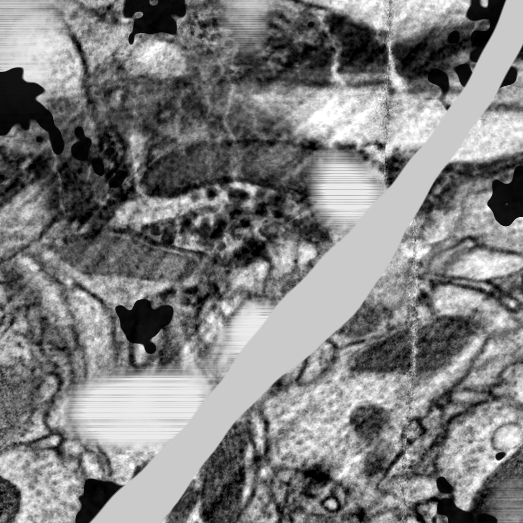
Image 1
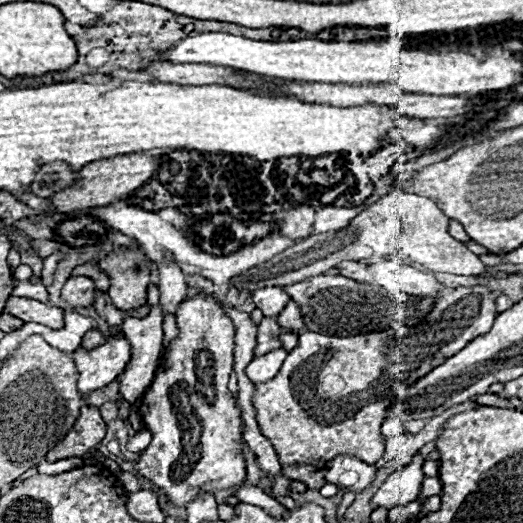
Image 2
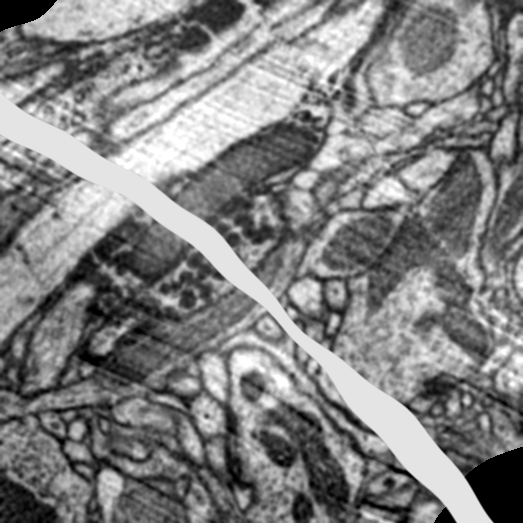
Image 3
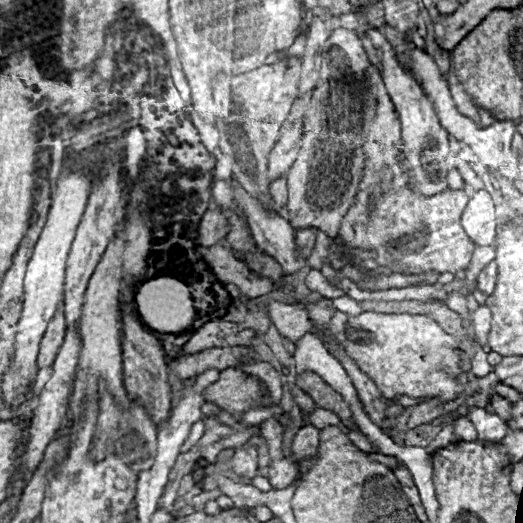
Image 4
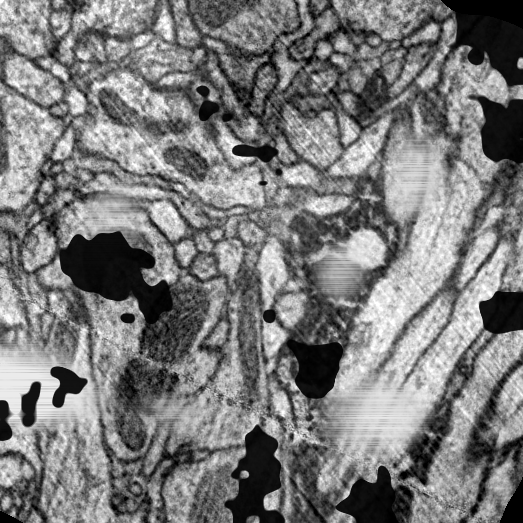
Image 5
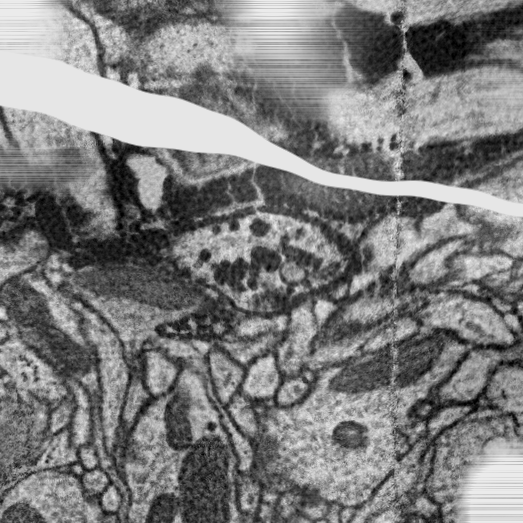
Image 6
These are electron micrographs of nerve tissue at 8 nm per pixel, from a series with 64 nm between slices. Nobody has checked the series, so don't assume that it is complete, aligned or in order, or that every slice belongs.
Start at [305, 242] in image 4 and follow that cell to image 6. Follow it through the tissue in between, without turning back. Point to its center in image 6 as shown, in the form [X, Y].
[292, 391]

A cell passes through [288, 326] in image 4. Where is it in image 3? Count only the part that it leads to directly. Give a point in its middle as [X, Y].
[304, 479]

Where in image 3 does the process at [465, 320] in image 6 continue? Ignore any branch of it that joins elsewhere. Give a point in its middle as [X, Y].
[423, 173]

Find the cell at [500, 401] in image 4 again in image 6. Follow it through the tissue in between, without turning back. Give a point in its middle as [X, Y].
[47, 516]

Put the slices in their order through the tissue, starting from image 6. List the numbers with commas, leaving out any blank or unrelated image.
6, 1, 3, 2, 5, 4

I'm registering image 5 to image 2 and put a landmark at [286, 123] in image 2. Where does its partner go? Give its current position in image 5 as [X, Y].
[375, 344]

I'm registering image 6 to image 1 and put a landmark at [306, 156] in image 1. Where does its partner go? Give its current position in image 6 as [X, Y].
[326, 163]

